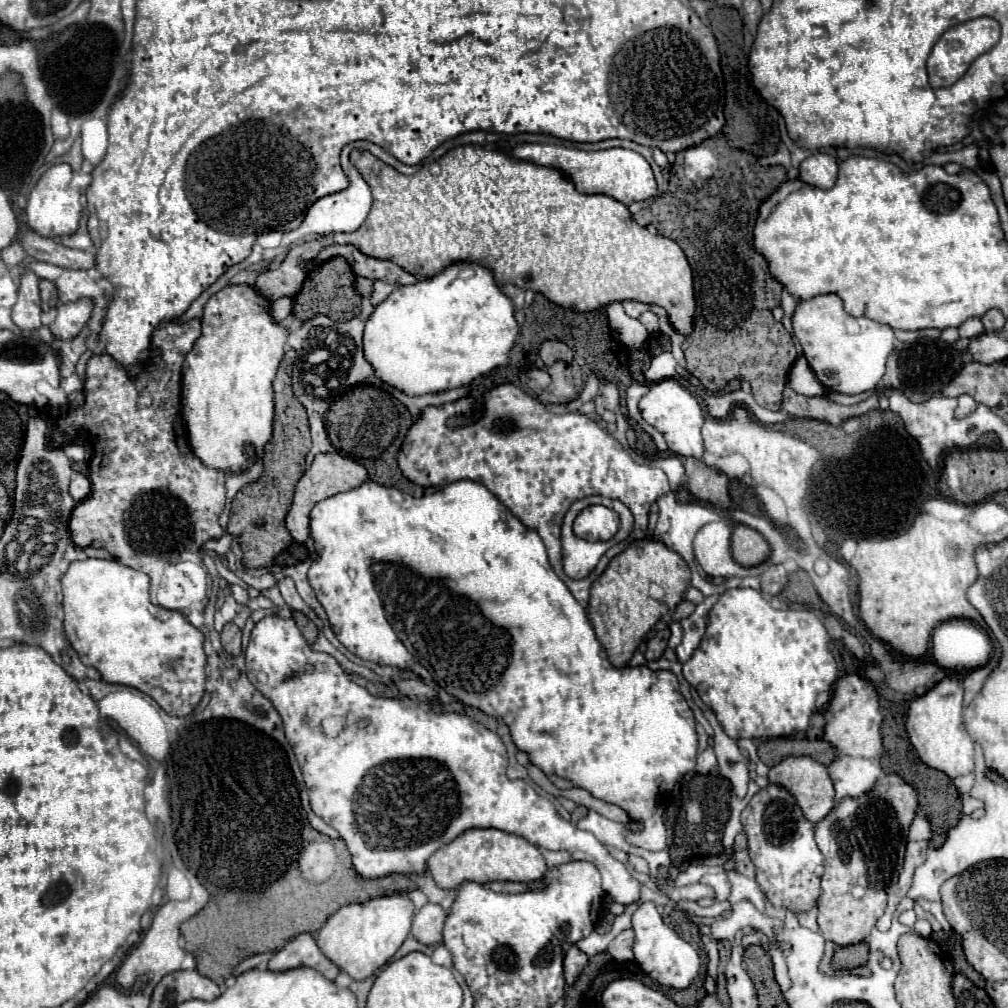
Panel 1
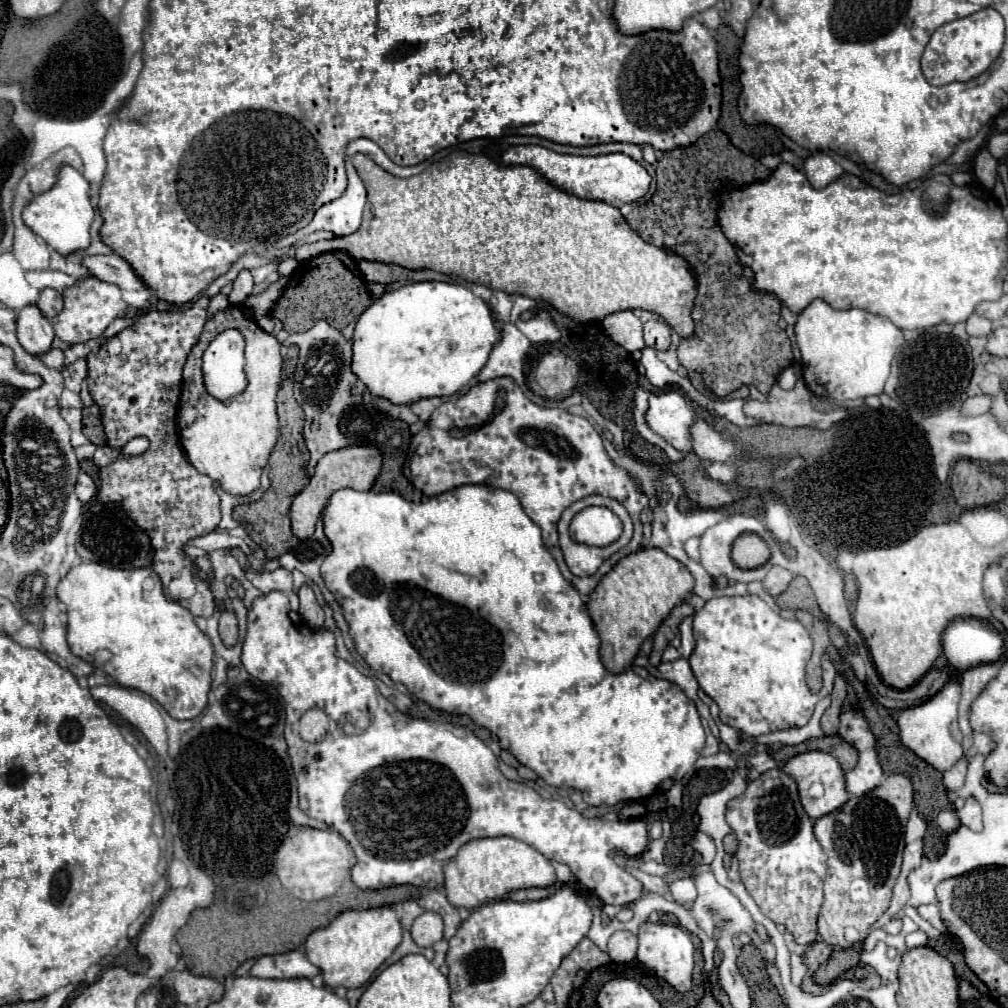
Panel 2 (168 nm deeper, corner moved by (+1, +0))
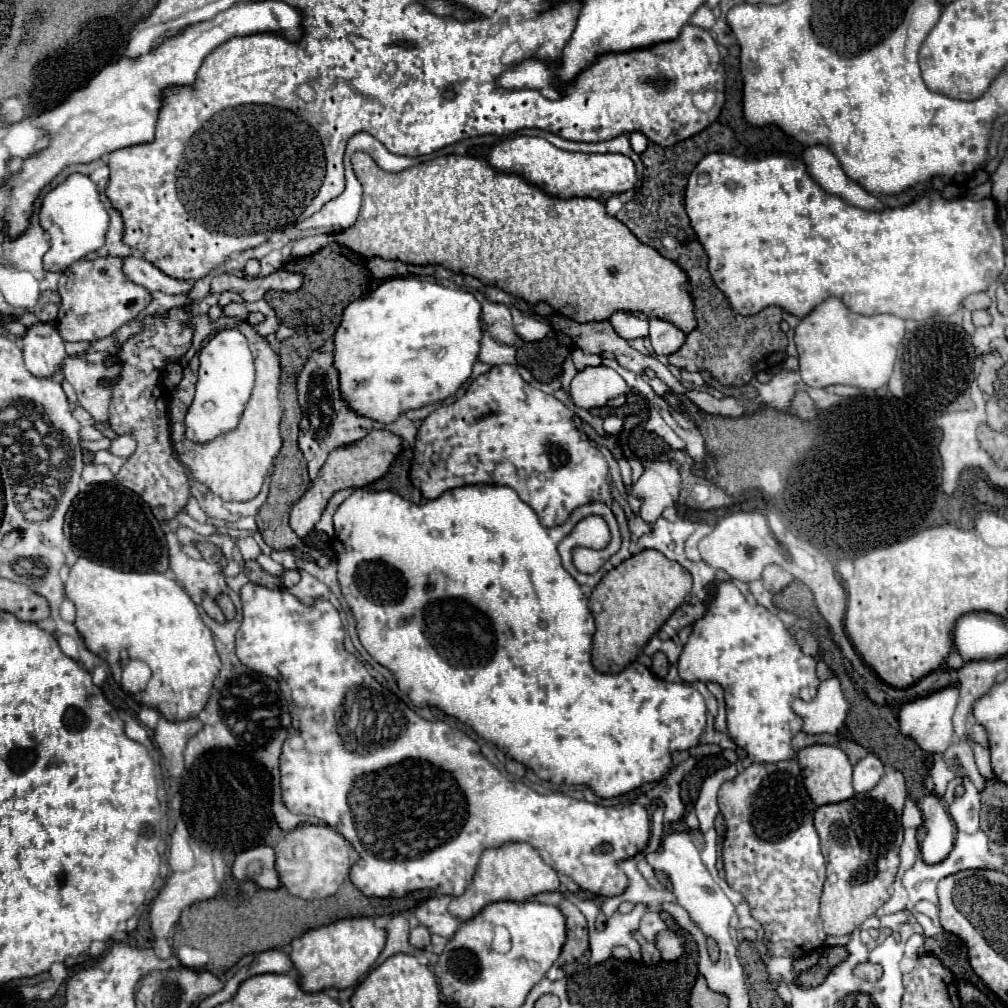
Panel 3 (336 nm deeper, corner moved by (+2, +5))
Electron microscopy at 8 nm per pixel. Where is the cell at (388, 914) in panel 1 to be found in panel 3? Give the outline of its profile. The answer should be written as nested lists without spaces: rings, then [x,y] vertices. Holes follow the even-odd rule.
[[[344,918],[328,926],[312,928],[292,942],[292,962],[300,972],[302,988],[306,992],[318,992],[324,988],[350,988],[370,972],[372,964],[380,956],[386,944],[386,930],[374,924],[374,918]]]

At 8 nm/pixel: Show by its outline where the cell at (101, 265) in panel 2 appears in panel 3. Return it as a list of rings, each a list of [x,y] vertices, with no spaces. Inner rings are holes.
[[[128,256],[122,264],[122,272],[130,282],[140,284],[150,292],[160,290],[160,292],[166,292],[166,294],[186,294],[192,288],[190,282],[174,280],[174,278],[166,276],[164,272],[160,272],[148,260],[138,258],[138,256]]]

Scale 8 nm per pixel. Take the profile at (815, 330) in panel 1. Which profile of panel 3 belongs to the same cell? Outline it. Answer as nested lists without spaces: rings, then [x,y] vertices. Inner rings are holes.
[[[828,298],[818,304],[796,326],[794,342],[800,358],[800,376],[806,386],[826,388],[834,384],[856,386],[864,390],[882,388],[894,368],[896,350],[904,338],[904,320],[892,314],[862,316],[852,312],[840,298]]]

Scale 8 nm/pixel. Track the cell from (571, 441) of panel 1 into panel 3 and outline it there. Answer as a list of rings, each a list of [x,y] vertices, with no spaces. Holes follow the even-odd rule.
[[[510,364],[494,366],[490,372],[478,376],[466,390],[466,394],[456,400],[454,404],[444,404],[430,412],[416,436],[416,448],[414,448],[414,462],[410,470],[410,480],[416,488],[422,490],[422,496],[428,500],[438,498],[450,488],[458,488],[464,484],[504,484],[510,486],[518,492],[520,500],[526,502],[540,518],[540,522],[546,528],[558,526],[564,520],[568,520],[570,512],[576,506],[588,504],[592,500],[606,502],[612,512],[618,518],[620,532],[622,532],[622,548],[606,562],[596,574],[582,574],[582,572],[572,572],[572,578],[588,588],[594,588],[602,576],[618,566],[622,560],[630,558],[630,528],[628,528],[628,518],[620,504],[612,496],[612,480],[610,480],[610,468],[608,462],[604,460],[602,452],[594,448],[582,428],[580,416],[566,408],[558,398],[544,394],[536,388],[532,388],[528,382],[522,380],[518,370]]]

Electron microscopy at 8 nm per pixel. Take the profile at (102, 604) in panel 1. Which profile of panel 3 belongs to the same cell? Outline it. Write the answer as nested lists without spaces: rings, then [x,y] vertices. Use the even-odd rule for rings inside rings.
[[[80,558],[72,568],[66,580],[66,596],[76,606],[76,622],[80,636],[90,652],[98,654],[104,662],[108,662],[114,680],[120,684],[120,670],[124,662],[120,662],[120,652],[126,650],[128,658],[142,660],[150,666],[152,678],[144,692],[136,692],[134,698],[150,708],[156,708],[168,720],[188,720],[198,716],[206,706],[212,682],[220,670],[220,658],[214,648],[214,636],[210,628],[202,622],[196,604],[190,596],[178,586],[172,578],[162,572],[122,572],[104,564],[96,564],[88,558]]]

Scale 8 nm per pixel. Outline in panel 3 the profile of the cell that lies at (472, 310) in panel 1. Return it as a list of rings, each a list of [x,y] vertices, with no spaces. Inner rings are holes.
[[[392,278],[392,280],[382,282],[374,292],[370,292],[364,298],[358,298],[346,306],[342,324],[338,326],[338,330],[334,334],[334,356],[336,356],[336,368],[340,372],[340,390],[344,392],[344,396],[348,396],[348,400],[352,400],[352,408],[356,408],[356,412],[360,412],[362,416],[372,416],[374,420],[380,420],[380,422],[394,422],[406,410],[420,408],[420,406],[426,406],[432,402],[440,402],[440,400],[452,396],[470,378],[472,366],[478,358],[480,340],[482,340],[480,314],[482,314],[480,302],[470,292],[464,292],[458,288],[446,288],[442,284],[428,282],[422,278]]]

